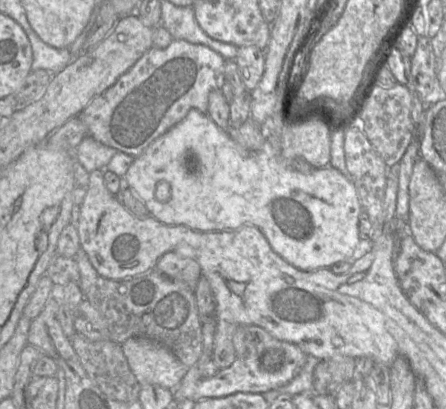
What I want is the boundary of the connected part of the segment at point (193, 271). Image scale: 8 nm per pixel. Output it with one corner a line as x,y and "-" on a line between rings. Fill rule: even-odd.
175,251
164,253
158,259
155,268
163,275
184,282
193,289
201,277
199,263
194,258
180,256

